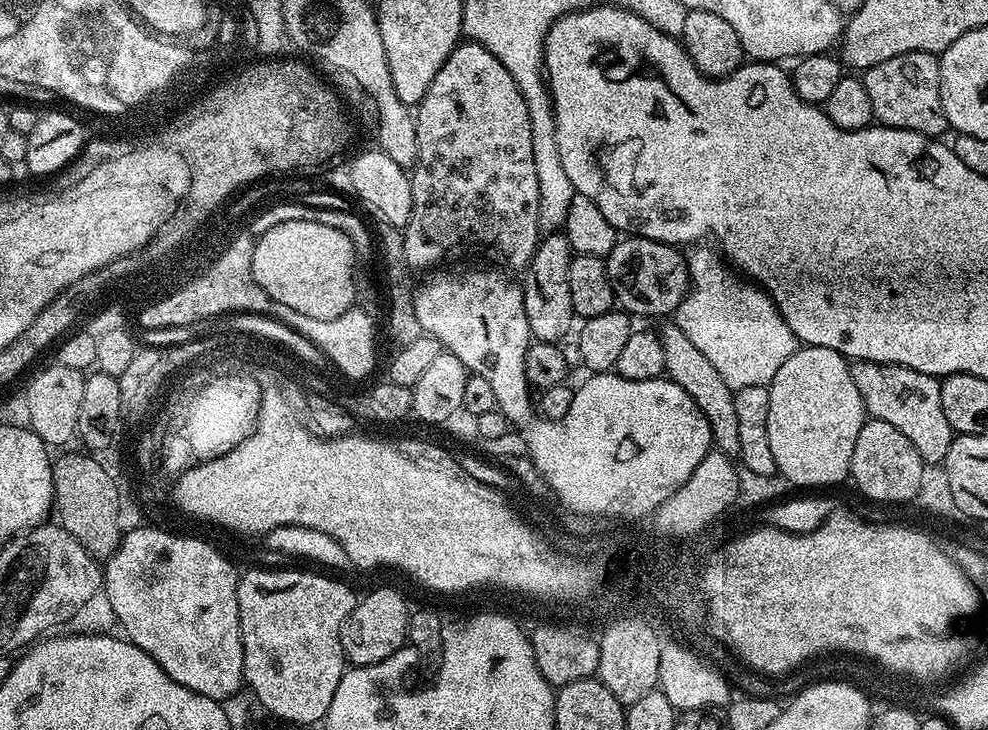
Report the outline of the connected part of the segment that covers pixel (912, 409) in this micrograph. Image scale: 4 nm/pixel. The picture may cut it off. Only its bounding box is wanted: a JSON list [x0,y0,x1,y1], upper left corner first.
[851,360,954,465]

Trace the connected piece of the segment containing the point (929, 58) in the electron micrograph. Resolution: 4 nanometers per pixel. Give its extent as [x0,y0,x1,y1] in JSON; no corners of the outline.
[862,52,949,137]

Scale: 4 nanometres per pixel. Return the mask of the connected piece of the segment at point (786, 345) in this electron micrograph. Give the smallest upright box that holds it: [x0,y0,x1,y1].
[674,246,796,390]

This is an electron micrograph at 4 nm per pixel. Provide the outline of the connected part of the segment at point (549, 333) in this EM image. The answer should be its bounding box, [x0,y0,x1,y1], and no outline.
[522,234,574,342]

